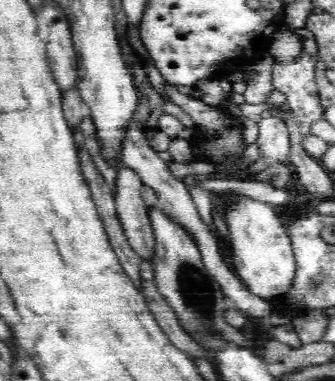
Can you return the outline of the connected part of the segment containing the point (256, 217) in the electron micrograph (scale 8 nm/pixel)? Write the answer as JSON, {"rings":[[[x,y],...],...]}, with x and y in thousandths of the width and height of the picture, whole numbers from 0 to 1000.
{"rings":[[[746,522],[743,530],[710,533],[681,564],[690,654],[678,675],[693,682],[687,703],[743,756],[746,769],[776,780],[860,769],[878,753],[887,722],[875,640],[857,601],[812,546],[806,535]]]}

